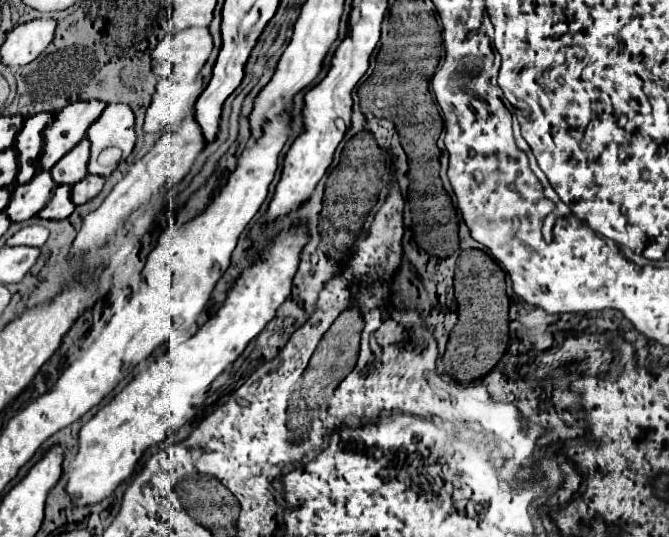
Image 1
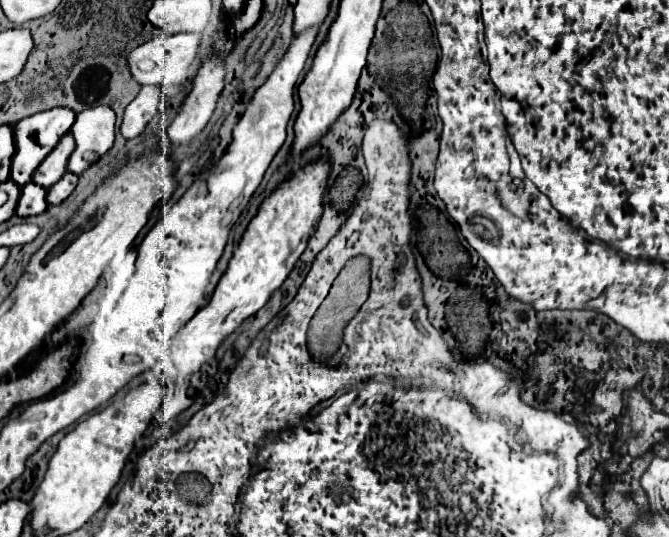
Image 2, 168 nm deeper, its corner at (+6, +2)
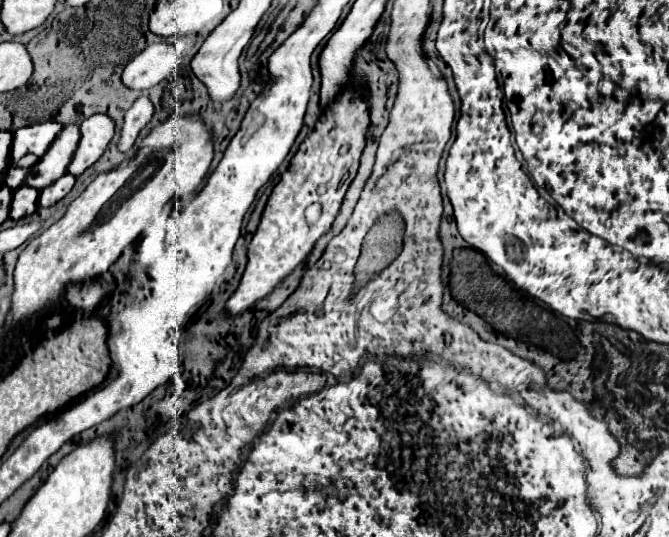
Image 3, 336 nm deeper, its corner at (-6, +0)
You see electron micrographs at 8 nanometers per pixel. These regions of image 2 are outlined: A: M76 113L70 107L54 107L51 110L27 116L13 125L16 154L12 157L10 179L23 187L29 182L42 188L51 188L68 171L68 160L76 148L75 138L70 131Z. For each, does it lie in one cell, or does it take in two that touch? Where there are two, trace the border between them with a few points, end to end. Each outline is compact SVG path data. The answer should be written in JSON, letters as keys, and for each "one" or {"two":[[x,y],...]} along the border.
{"A":{"two":[[69,130],[35,168],[31,176],[33,181]]}}

